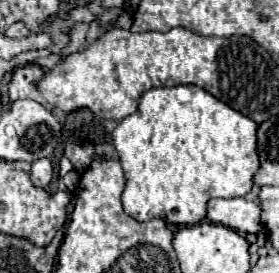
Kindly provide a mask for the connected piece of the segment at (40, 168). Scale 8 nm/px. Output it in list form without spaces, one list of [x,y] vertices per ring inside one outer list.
[[[42,158],[42,160],[32,162],[30,180],[38,188],[46,188],[50,184],[50,180],[52,180],[52,164],[50,164],[48,158]]]

